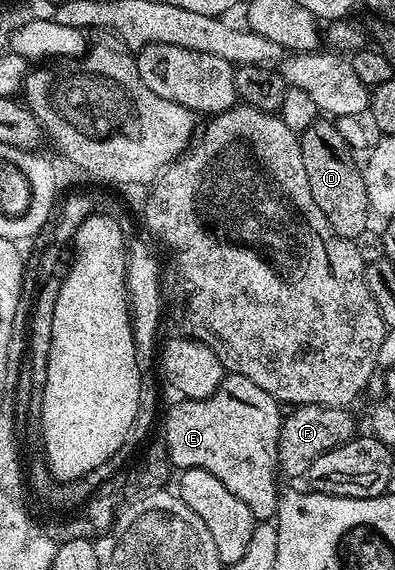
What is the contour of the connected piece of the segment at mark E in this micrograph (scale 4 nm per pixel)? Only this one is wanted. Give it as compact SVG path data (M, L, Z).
M234 374L224 375L221 386L209 398L178 401L167 412L163 436L167 457L176 469L209 470L213 478L221 478L227 489L253 514L256 522L267 522L278 513L279 435L284 413L275 400L257 382Z

